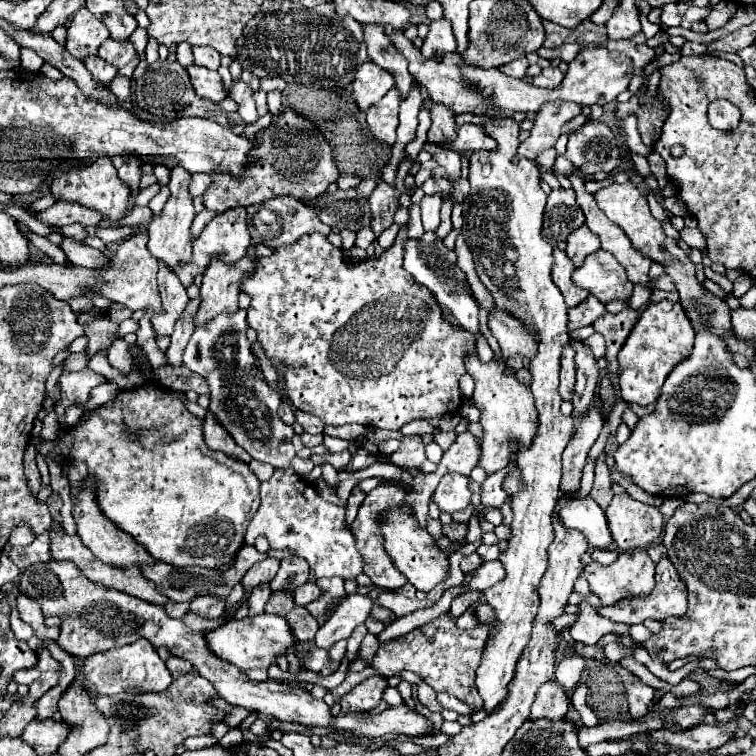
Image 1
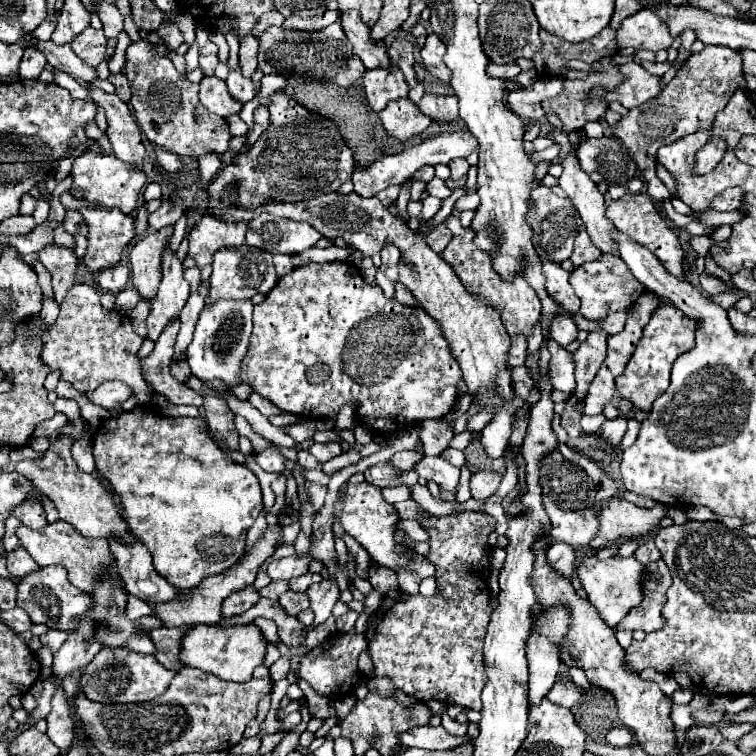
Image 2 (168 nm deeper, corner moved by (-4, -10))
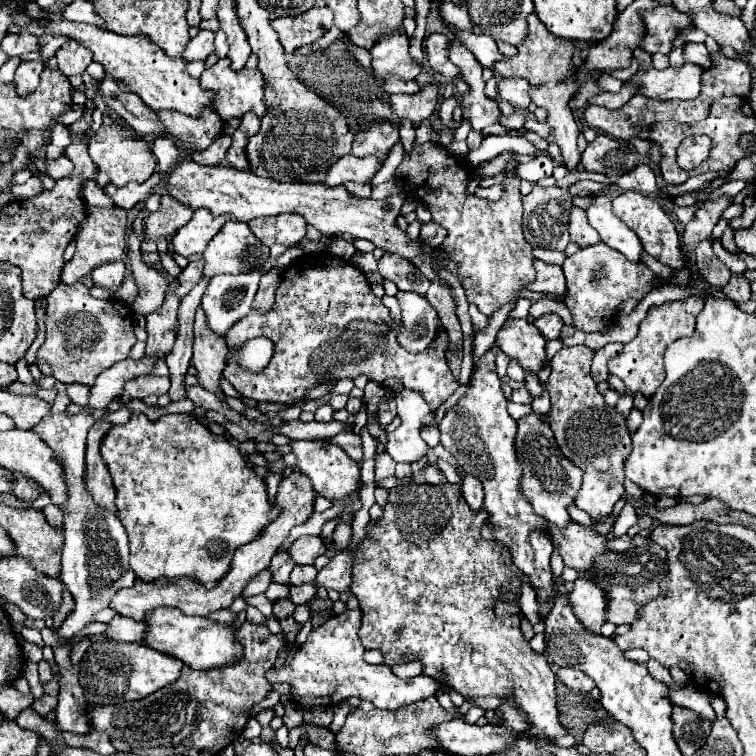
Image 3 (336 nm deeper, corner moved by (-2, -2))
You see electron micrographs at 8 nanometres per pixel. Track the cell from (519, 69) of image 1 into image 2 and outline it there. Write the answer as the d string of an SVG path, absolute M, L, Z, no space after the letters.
M515 62L505 65L489 63L489 67L487 67L487 75L489 75L489 77L499 77L499 79L513 78L521 71L521 68Z

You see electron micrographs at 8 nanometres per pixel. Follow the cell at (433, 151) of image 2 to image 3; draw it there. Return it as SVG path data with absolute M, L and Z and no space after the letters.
M345 155L343 159L339 159L339 163L331 167L329 179L333 185L345 185L347 181L371 183L381 167L383 167L383 159L375 159L373 155L369 157Z

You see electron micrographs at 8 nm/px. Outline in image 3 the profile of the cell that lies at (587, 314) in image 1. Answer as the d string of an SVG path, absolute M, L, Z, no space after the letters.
M551 313L551 315L543 315L543 317L535 319L533 325L545 335L545 339L557 339L561 335L561 329L563 329L565 323L559 315Z

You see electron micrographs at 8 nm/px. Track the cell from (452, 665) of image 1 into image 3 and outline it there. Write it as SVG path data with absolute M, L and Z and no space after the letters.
M427 465L421 473L409 477L405 483L399 483L395 489L389 491L389 503L385 505L385 515L383 519L375 525L375 527L367 527L369 537L363 539L359 543L359 553L357 553L357 561L353 565L353 583L351 589L355 593L355 597L359 599L361 605L361 613L363 613L363 623L359 629L359 637L361 643L365 645L367 651L377 649L383 653L383 665L393 667L393 665L403 665L403 663L411 663L411 661L419 661L423 665L423 675L433 677L437 683L441 683L447 689L453 689L457 693L461 693L463 697L505 697L505 695L515 695L515 701L519 703L519 707L527 713L529 723L531 723L531 739L547 739L547 743L551 743L551 737L563 737L567 735L565 727L559 723L559 709L557 709L557 693L555 693L555 673L551 671L549 663L545 657L541 657L539 653L535 653L529 645L529 641L523 637L521 629L519 629L519 619L517 617L505 617L505 619L497 619L494 613L495 601L499 599L499 589L507 587L513 593L521 593L521 577L523 573L511 563L511 553L507 551L507 547L499 541L485 541L481 537L481 527L487 525L489 515L479 509L479 511L471 511L465 503L465 499L457 493L457 487L453 483L449 483L445 479L445 475L441 473L439 467L435 465Z

